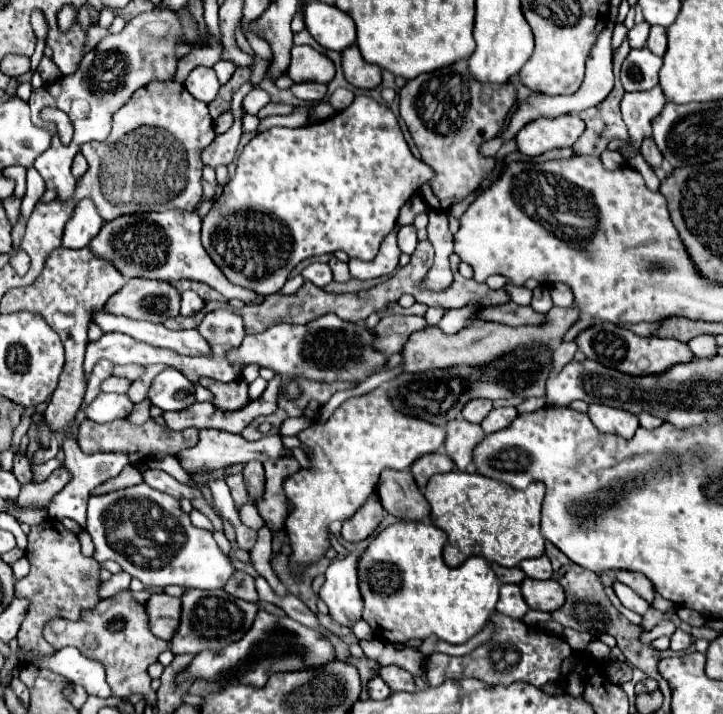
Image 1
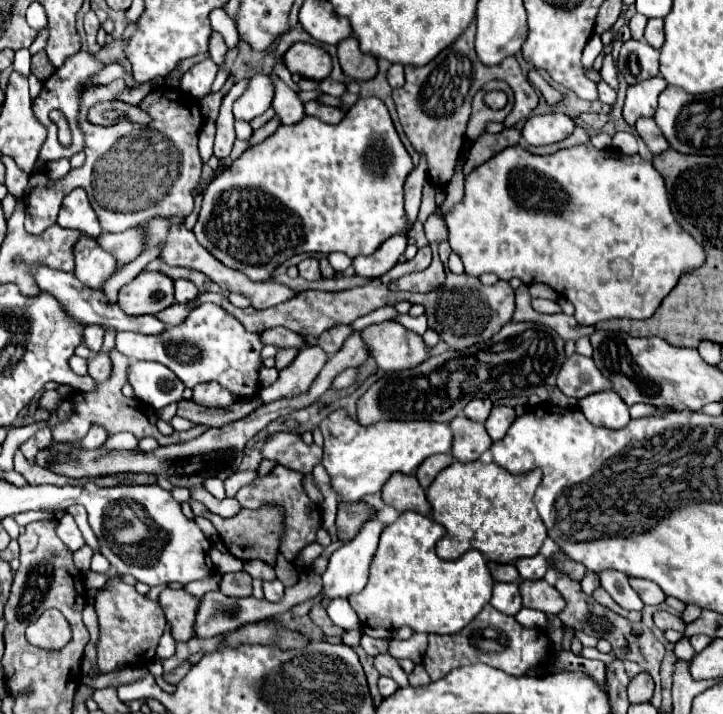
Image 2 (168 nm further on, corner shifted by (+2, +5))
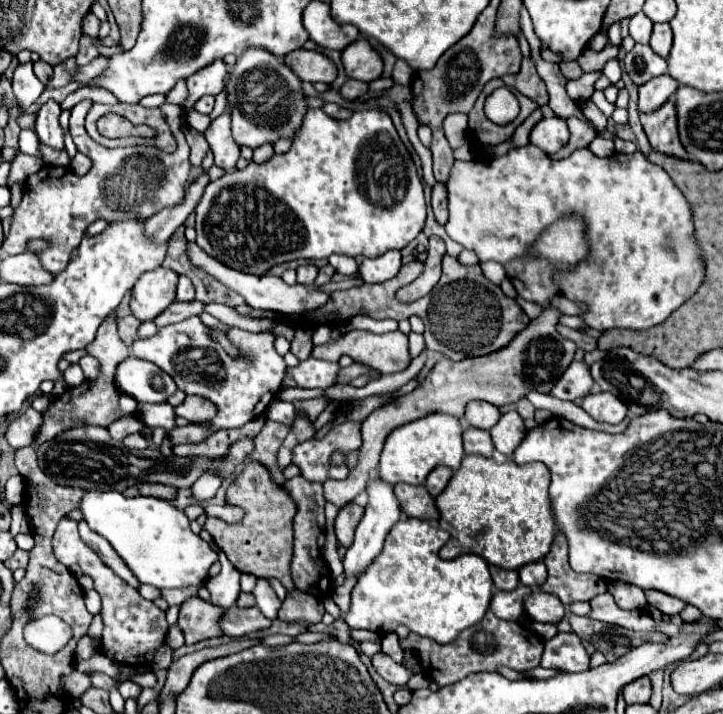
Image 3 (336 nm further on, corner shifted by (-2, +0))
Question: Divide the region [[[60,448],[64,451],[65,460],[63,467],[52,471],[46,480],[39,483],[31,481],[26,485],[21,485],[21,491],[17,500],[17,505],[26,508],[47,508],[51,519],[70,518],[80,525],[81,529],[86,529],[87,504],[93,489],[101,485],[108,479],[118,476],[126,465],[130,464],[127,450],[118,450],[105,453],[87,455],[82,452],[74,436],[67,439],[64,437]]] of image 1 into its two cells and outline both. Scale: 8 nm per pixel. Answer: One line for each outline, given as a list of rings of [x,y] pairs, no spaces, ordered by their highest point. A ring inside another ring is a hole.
[[[67,436],[64,437],[63,444],[60,445],[60,448],[62,448],[65,454],[65,465],[63,466],[69,470],[72,475],[72,480],[66,484],[66,487],[62,488],[62,491],[54,495],[53,500],[47,506],[48,514],[50,514],[49,517],[51,519],[70,518],[75,523],[78,523],[81,529],[86,529],[86,508],[88,500],[91,497],[91,492],[98,485],[108,481],[108,479],[118,476],[122,469],[130,464],[129,456],[127,456],[127,450],[87,455],[82,452],[74,436],[71,436],[70,439],[67,439]]]
[[[59,467],[52,471],[46,480],[39,483],[31,481],[26,485],[21,485],[21,491],[17,500],[17,505],[26,508],[47,508],[54,495],[62,491],[63,487],[72,480],[69,470]]]

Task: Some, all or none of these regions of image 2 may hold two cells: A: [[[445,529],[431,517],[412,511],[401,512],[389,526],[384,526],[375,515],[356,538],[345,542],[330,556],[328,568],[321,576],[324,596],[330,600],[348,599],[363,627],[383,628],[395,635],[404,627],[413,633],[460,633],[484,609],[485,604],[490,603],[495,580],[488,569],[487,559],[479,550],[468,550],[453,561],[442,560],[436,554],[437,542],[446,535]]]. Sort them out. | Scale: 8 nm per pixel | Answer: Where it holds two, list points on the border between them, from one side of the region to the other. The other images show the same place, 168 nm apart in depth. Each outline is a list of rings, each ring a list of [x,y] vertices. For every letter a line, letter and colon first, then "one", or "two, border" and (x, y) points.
A: two, border (385, 526), (379, 533), (375, 552), (369, 562), (366, 583), (358, 593), (348, 599)

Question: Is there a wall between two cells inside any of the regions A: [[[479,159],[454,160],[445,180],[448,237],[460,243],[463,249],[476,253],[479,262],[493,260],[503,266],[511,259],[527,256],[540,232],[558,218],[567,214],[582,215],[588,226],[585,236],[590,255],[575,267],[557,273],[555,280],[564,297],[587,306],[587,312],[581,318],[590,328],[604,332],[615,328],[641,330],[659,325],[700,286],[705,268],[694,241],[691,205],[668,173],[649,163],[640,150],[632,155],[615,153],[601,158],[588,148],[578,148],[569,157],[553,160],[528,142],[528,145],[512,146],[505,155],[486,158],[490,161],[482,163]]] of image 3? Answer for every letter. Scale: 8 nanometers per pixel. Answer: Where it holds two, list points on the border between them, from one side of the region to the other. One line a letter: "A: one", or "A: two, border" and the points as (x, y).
A: one

